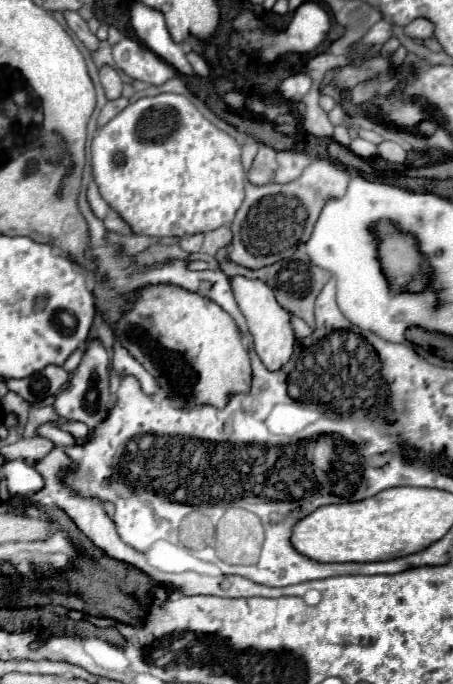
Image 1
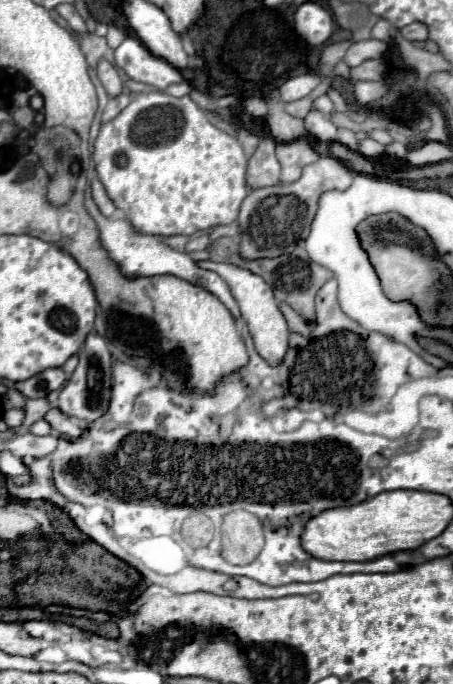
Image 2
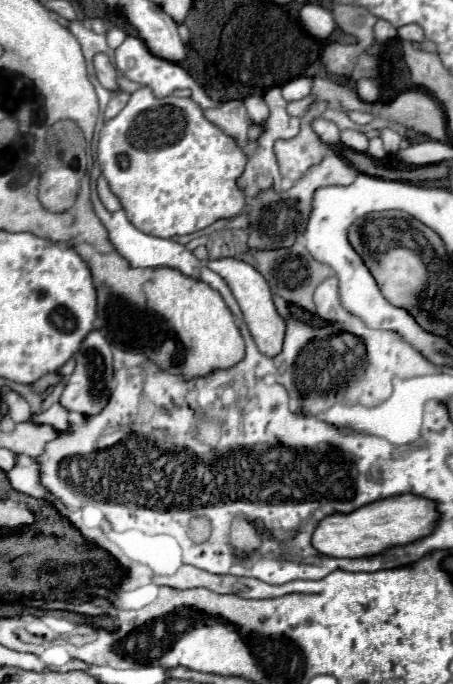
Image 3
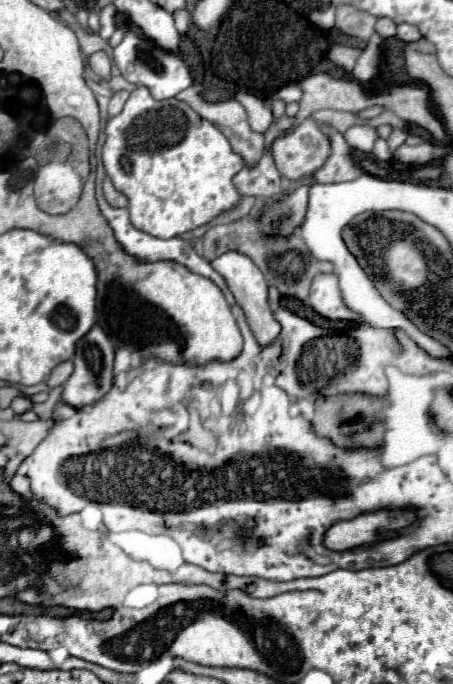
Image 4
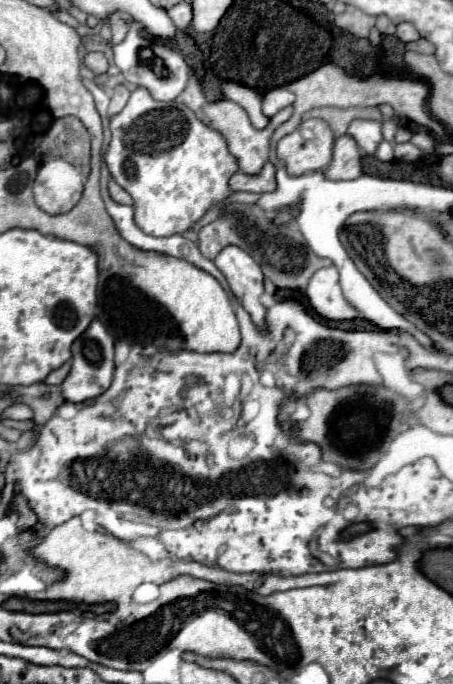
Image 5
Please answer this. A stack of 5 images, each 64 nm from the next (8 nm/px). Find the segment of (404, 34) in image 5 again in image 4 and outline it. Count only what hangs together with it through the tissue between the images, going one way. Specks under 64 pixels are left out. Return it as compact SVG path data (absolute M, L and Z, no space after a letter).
M400 24L396 36L398 36L400 40L404 40L404 42L416 42L416 40L422 38L420 30L418 30L416 26L412 26L412 24Z

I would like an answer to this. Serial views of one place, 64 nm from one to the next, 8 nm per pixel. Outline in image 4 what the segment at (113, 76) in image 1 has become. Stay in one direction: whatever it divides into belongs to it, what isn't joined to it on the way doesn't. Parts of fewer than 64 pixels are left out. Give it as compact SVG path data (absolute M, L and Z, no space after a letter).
M104 52L92 54L88 58L88 64L102 78L102 82L108 82L110 80L110 76L112 76L112 62L110 62L110 58Z

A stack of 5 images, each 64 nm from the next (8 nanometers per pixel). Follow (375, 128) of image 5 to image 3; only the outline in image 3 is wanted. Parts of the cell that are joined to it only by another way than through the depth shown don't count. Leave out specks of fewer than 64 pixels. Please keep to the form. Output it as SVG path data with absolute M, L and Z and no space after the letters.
M342 130L340 140L342 140L344 146L348 146L348 148L352 148L356 152L366 152L366 148L368 148L366 134L362 134L358 130Z

